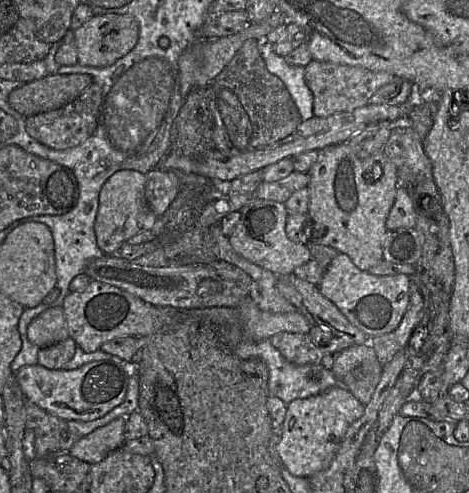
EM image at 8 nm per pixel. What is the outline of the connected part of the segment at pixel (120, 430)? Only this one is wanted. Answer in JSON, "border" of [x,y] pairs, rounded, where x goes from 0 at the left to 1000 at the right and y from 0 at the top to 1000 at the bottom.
{"border":[[[254,846],[171,886],[149,909],[147,921],[200,943],[267,897],[264,870],[269,846]]]}

